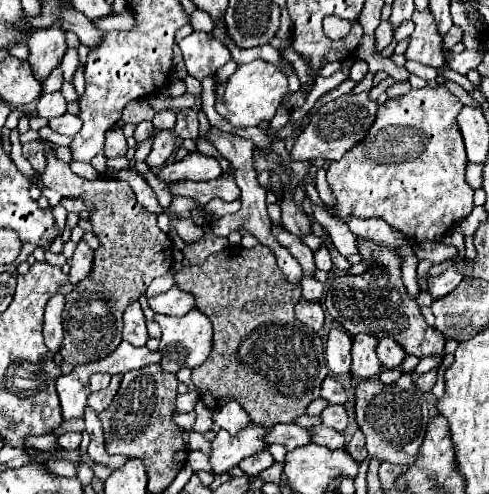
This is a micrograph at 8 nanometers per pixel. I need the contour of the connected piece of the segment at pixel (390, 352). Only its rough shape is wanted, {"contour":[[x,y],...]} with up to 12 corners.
{"contour":[[393,337],[379,339],[375,353],[385,369],[407,357]]}

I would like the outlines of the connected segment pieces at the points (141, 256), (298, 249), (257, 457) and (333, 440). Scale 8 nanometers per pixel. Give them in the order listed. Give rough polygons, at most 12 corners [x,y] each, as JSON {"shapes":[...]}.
{"shapes":[[[45,153],[43,183],[81,199],[99,239],[67,295],[71,365],[121,343],[125,307],[171,269],[171,239],[127,181]],[[273,225],[273,235],[301,263],[303,275],[315,275],[313,251],[289,231]],[[267,449],[239,463],[249,477],[273,465]],[[323,423],[311,427],[313,443],[329,449],[345,445],[343,435]]]}

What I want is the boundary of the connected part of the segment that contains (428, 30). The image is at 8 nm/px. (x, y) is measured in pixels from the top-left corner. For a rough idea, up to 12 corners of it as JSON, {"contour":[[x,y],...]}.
{"contour":[[413,13],[407,59],[443,67],[431,13]]}

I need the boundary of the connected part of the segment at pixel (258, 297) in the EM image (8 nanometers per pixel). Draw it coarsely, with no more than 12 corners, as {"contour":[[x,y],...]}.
{"contour":[[265,245],[185,267],[215,331],[191,375],[217,411],[291,423],[329,369]]}

